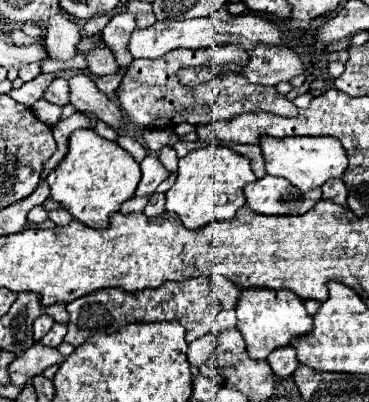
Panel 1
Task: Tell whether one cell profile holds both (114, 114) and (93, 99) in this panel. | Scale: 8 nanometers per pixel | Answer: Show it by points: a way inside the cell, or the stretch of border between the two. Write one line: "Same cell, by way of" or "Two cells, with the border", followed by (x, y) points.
Same cell, by way of (103, 109)

